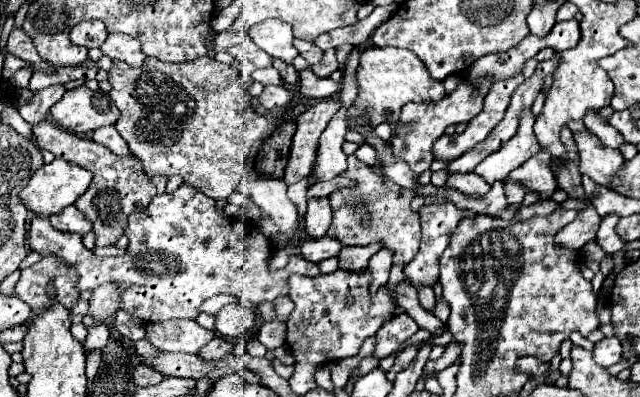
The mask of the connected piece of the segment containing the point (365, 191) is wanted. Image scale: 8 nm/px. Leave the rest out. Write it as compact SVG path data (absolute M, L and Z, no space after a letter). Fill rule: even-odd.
M349 156L347 162L349 166L341 176L353 180L355 186L339 188L329 196L331 208L333 208L333 222L327 234L337 238L343 246L347 244L347 240L355 246L359 242L361 244L373 242L373 240L383 242L383 248L393 250L393 266L391 266L391 278L387 282L387 290L393 294L395 304L419 304L417 290L413 290L403 276L403 266L417 254L419 238L421 238L419 214L411 210L411 200L415 192L407 188L397 188L397 184L393 184L381 172L379 164L367 166L359 162L355 156ZM355 236L361 236L361 238L355 238Z

